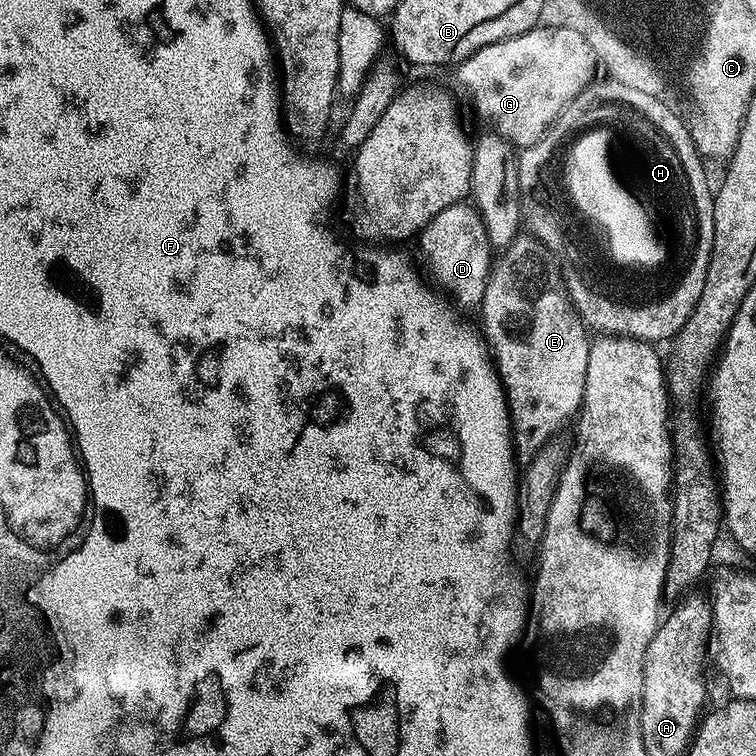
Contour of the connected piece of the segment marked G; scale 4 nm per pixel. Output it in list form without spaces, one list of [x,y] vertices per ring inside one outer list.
[[[537,26],[531,28],[528,32],[523,32],[517,36],[511,36],[505,40],[499,40],[493,44],[487,44],[477,50],[472,56],[467,56],[466,59],[460,61],[459,64],[455,65],[454,72],[456,72],[456,80],[464,87],[464,92],[468,95],[468,100],[472,103],[472,108],[489,124],[491,131],[495,135],[501,136],[502,139],[507,140],[509,144],[515,146],[517,149],[528,148],[534,143],[538,143],[542,138],[542,134],[550,127],[550,125],[556,121],[559,116],[562,106],[569,104],[576,95],[578,95],[582,89],[589,87],[593,82],[592,75],[595,74],[596,68],[598,69],[598,61],[596,55],[592,50],[593,41],[589,39],[585,33],[574,29],[568,28],[553,28],[545,26]]]

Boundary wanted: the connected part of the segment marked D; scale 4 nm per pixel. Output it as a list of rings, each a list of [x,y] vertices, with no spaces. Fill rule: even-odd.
[[[460,201],[444,208],[422,229],[418,241],[420,256],[433,280],[462,307],[479,307],[485,296],[488,277],[491,276],[494,250],[486,234],[485,223],[475,207],[471,203]]]

